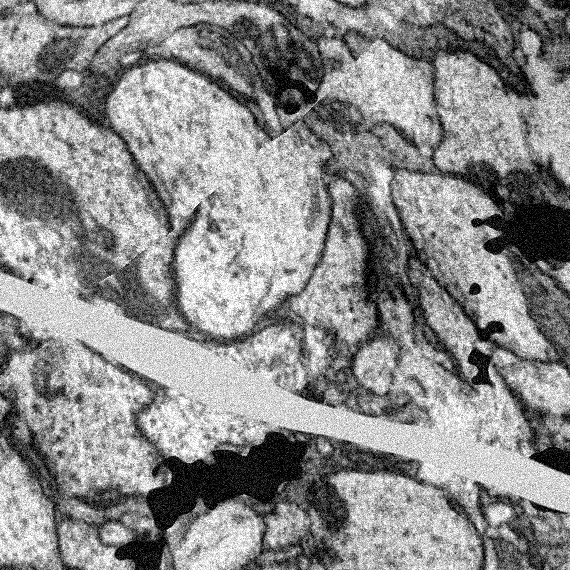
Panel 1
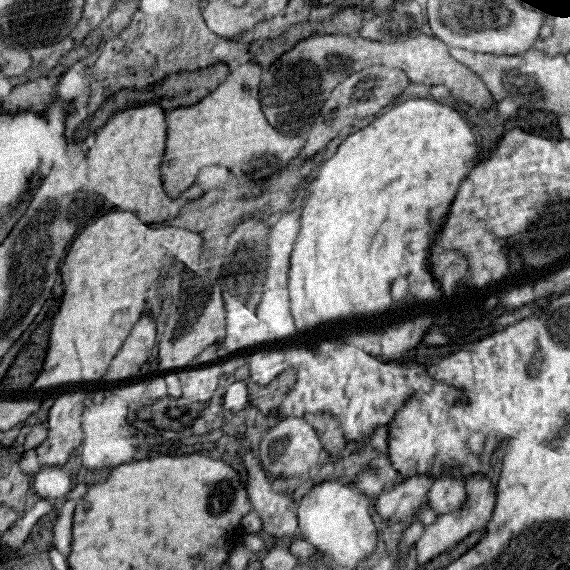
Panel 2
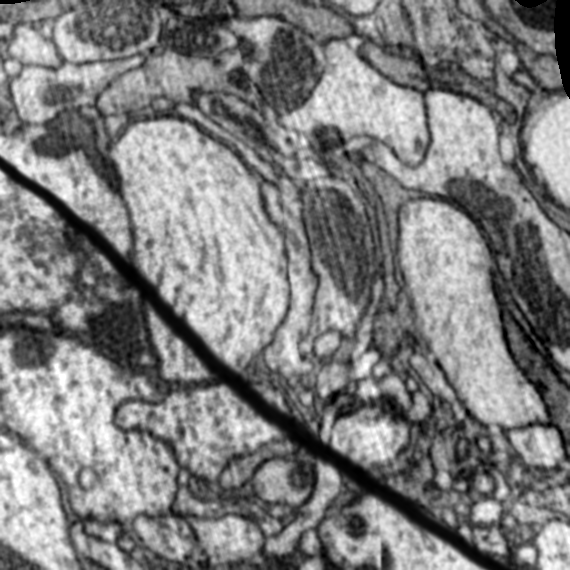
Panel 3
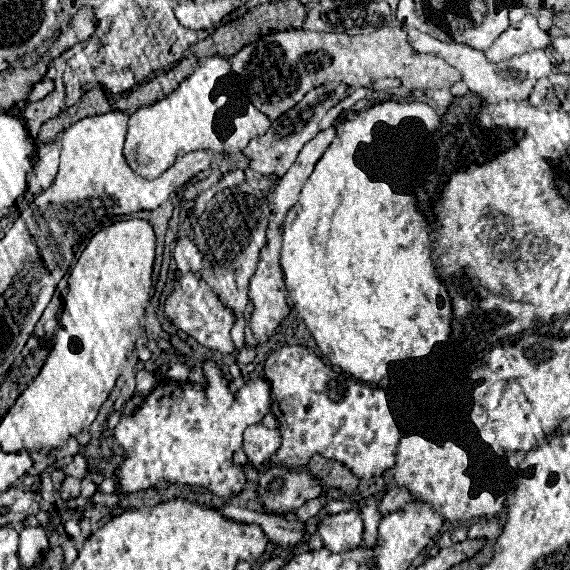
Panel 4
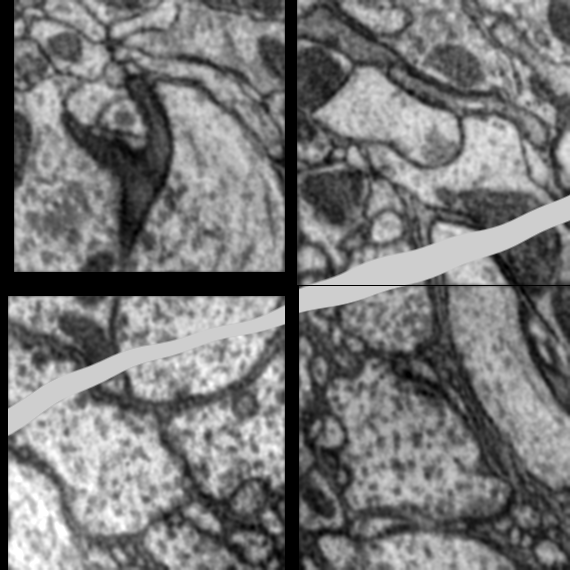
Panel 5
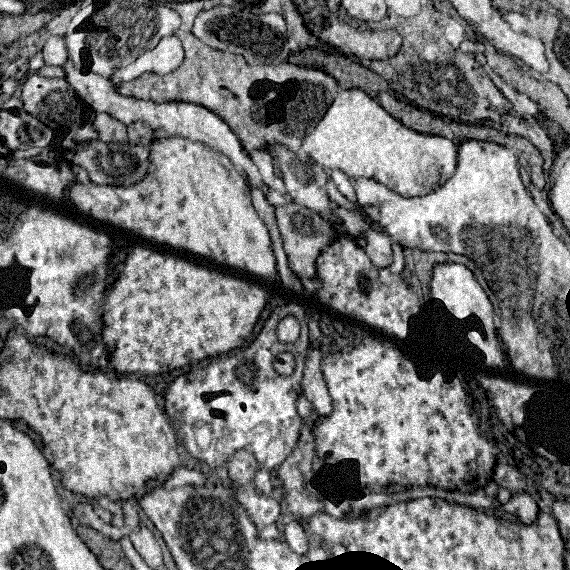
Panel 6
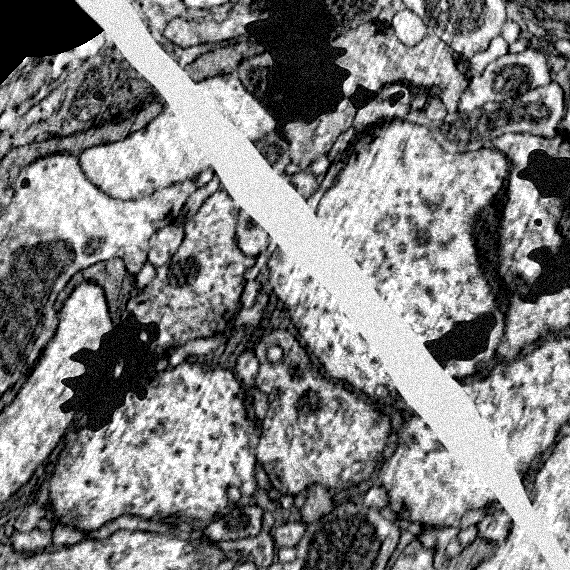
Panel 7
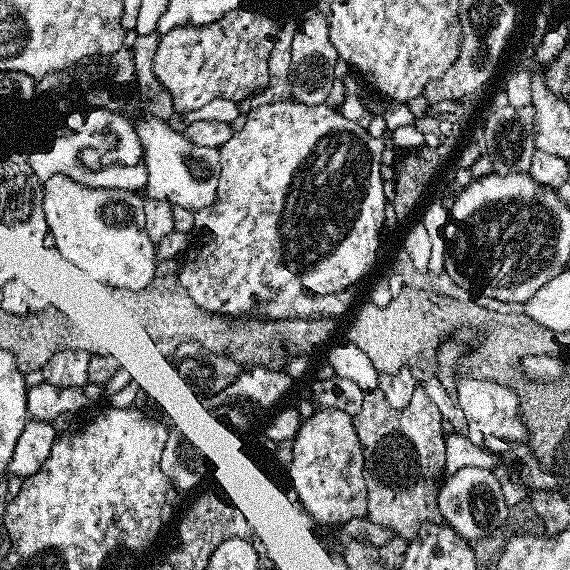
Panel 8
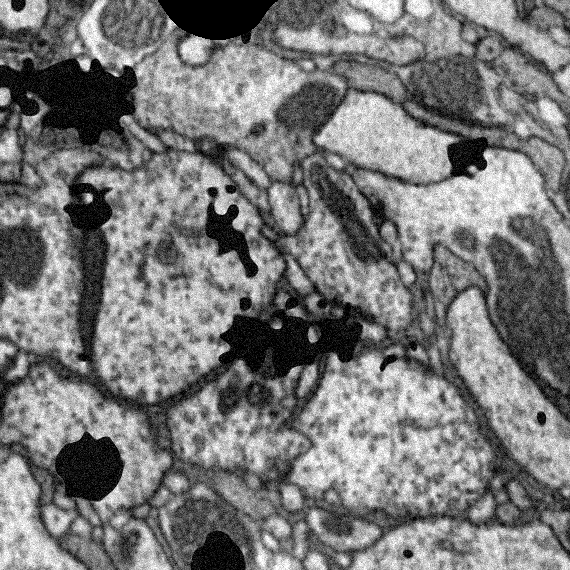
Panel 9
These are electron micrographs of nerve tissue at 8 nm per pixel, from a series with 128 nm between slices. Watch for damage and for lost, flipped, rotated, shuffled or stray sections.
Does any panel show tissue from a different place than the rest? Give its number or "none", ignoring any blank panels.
8

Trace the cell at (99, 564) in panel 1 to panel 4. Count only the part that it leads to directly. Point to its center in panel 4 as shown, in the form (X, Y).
(431, 569)

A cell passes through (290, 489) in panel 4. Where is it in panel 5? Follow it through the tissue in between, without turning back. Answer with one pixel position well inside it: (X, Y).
(314, 505)

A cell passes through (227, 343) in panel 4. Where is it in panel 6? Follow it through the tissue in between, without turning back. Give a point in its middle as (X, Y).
(363, 309)

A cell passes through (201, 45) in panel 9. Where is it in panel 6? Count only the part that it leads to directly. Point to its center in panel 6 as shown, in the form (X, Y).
(169, 55)

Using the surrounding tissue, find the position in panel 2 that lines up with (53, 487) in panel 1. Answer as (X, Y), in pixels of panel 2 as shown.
(499, 448)

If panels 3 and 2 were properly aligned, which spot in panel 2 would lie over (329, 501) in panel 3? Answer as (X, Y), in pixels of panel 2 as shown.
(236, 478)

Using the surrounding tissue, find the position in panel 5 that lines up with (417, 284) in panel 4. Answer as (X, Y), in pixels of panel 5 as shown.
(159, 254)

